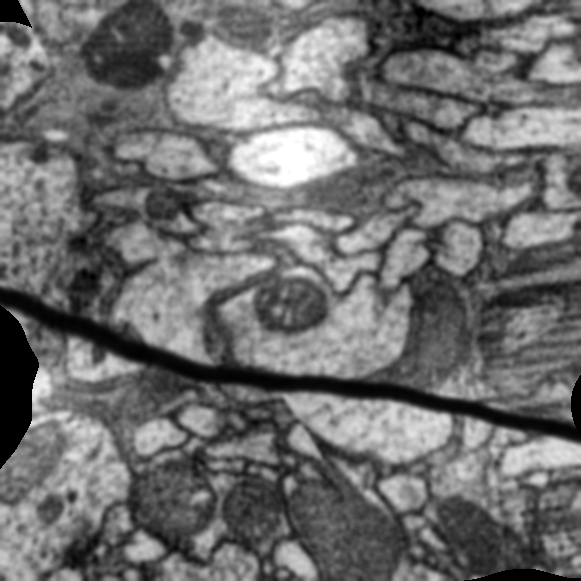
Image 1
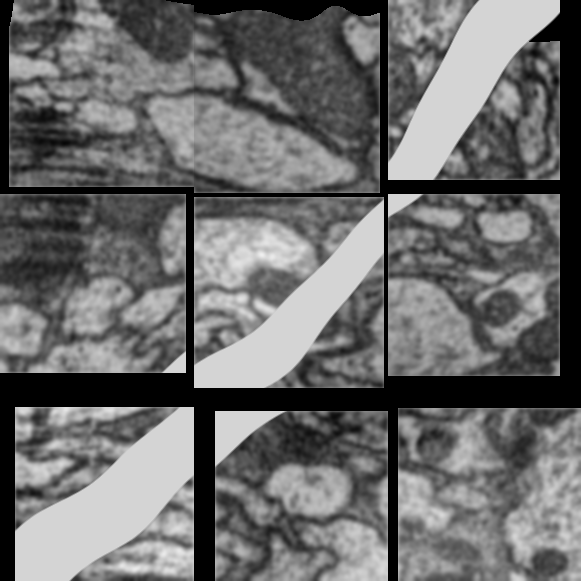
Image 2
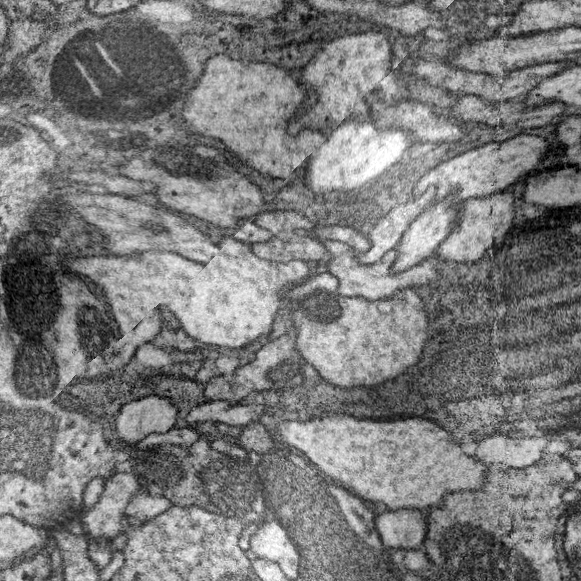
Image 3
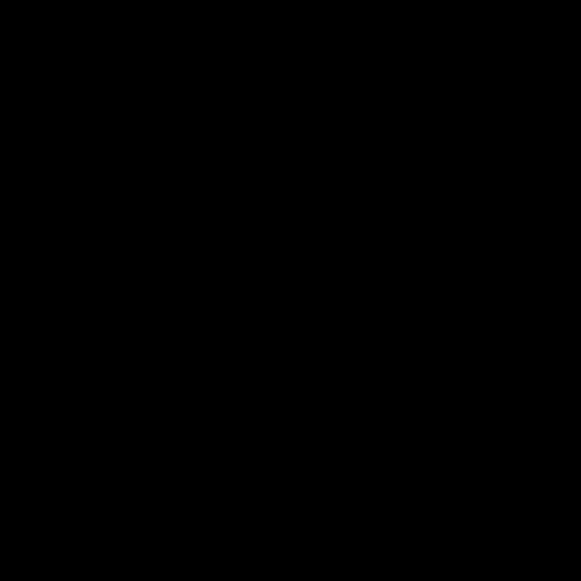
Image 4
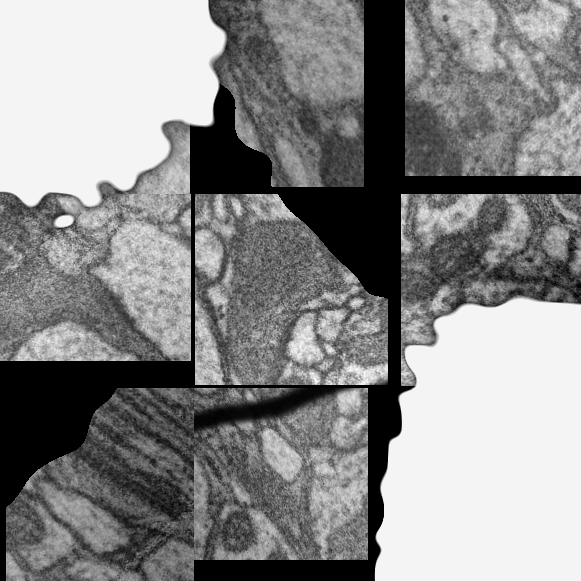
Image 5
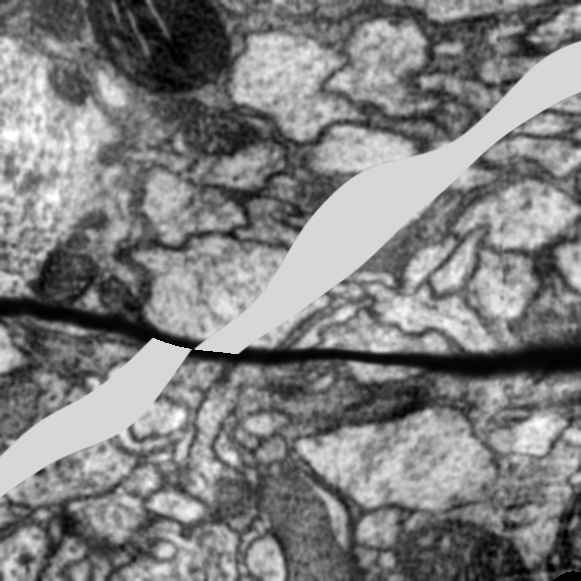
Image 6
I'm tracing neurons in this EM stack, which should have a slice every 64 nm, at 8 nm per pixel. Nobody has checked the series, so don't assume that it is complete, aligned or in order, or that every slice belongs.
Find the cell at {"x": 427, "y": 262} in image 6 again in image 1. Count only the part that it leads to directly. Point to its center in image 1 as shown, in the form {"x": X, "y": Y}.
{"x": 373, "y": 235}

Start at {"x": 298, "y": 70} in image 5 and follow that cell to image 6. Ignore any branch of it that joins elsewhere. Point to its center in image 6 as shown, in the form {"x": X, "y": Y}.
{"x": 287, "y": 79}

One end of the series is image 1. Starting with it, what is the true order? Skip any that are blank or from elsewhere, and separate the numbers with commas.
1, 5, 2, 3, 6

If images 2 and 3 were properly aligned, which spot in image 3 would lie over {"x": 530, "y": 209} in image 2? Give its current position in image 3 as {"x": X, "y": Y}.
{"x": 118, "y": 443}

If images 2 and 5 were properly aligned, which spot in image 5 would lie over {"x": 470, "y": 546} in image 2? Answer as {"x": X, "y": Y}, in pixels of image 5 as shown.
{"x": 485, "y": 104}

